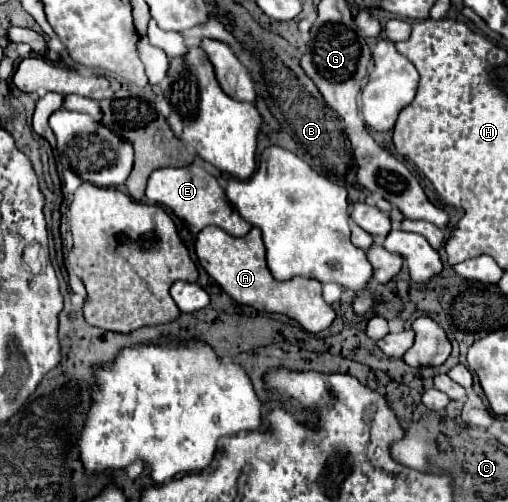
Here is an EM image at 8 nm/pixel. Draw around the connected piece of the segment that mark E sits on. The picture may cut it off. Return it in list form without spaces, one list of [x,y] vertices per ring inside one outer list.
[[[194,163],[188,167],[182,167],[182,169],[172,169],[172,167],[156,169],[148,179],[146,199],[150,203],[168,207],[178,219],[182,219],[188,225],[188,229],[192,233],[200,233],[204,227],[216,225],[234,237],[246,235],[246,221],[226,199],[220,183],[210,173],[206,173],[202,167],[196,167]]]

